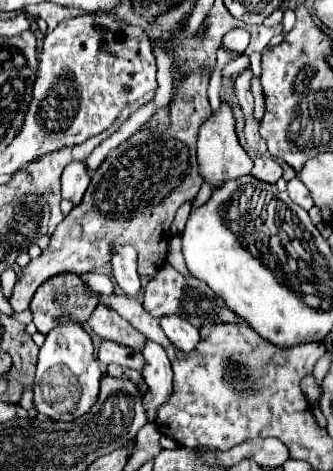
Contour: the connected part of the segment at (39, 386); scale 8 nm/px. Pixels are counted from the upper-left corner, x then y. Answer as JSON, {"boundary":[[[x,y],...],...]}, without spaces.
{"boundary":[[[78,323],[58,325],[46,335],[38,355],[38,369],[34,377],[34,409],[56,423],[68,423],[86,415],[98,399],[98,385],[102,371],[94,357],[90,335]]]}

